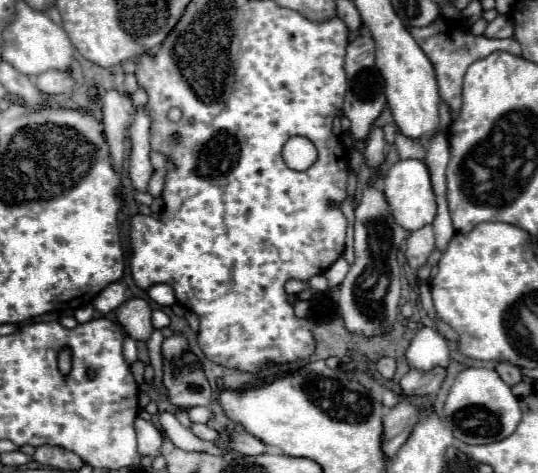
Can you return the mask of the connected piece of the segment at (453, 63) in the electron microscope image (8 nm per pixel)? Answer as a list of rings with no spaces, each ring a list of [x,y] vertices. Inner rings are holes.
[[[437,18],[433,24],[429,24],[425,28],[409,28],[409,32],[413,34],[415,42],[421,46],[423,52],[431,52],[431,64],[433,64],[435,74],[437,74],[439,94],[451,106],[453,118],[457,118],[459,108],[461,108],[461,86],[463,86],[465,70],[473,62],[477,62],[477,60],[481,60],[497,50],[505,50],[505,52],[511,52],[515,56],[521,54],[519,42],[515,38],[505,38],[505,40],[489,40],[485,36],[475,38],[469,34],[465,24],[461,24],[459,20],[449,20],[449,18]]]

